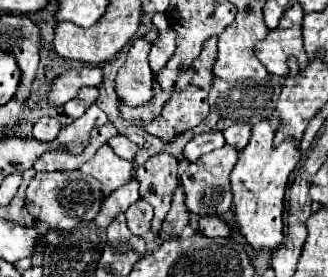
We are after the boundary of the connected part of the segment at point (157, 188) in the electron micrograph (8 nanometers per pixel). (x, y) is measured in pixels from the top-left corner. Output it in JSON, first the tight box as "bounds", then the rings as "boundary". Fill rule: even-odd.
{"bounds":[136,151,178,231],"boundary":[[[166,151],[150,157],[138,167],[136,179],[140,181],[140,197],[154,207],[152,231],[160,231],[166,213],[170,211],[172,193],[178,185],[178,159]]]}

